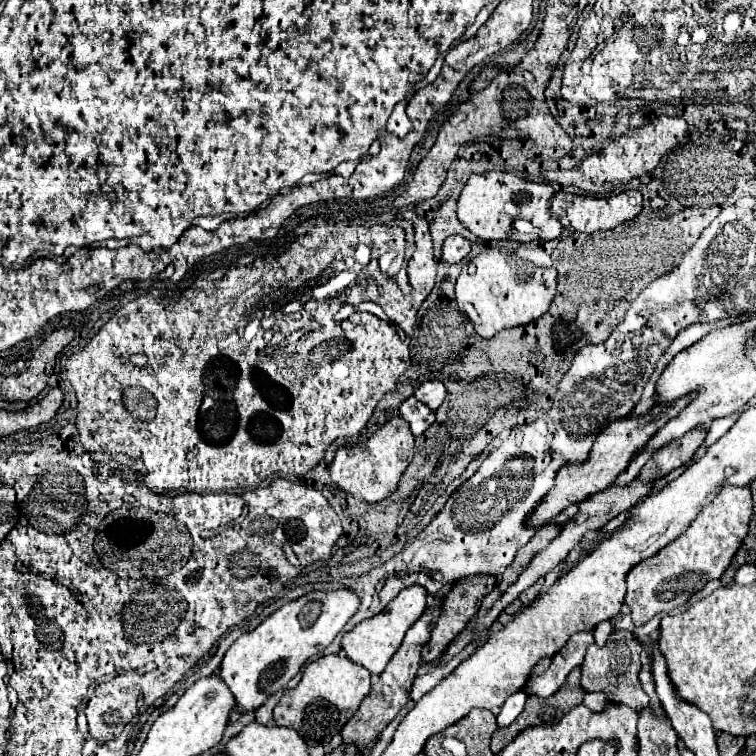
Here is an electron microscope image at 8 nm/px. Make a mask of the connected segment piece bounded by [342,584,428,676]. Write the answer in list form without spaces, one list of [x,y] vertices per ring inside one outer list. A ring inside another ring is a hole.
[[[414,584],[412,588],[404,588],[394,600],[392,604],[388,604],[388,608],[360,624],[356,624],[348,634],[344,634],[342,638],[342,648],[346,652],[346,656],[358,664],[364,666],[370,674],[382,674],[386,664],[390,662],[392,654],[398,650],[398,646],[402,644],[404,634],[408,632],[408,628],[424,614],[426,610],[426,596],[428,592],[424,588],[420,588],[418,584]]]

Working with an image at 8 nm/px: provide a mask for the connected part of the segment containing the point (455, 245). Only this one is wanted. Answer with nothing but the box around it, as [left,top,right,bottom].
[442,236,470,264]

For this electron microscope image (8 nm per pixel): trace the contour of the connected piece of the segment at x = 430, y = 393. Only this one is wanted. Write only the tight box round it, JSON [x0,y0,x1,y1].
[414,380,446,410]

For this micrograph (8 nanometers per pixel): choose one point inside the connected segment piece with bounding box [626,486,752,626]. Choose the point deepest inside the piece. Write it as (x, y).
(702, 552)

